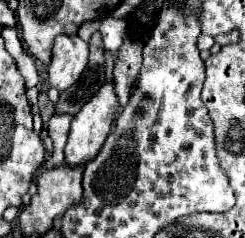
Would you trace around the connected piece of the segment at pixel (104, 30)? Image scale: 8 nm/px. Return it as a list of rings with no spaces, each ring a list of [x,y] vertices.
[[[107,16],[101,20],[101,28],[99,32],[103,34],[103,42],[105,42],[105,48],[113,52],[119,50],[119,44],[123,42],[123,36],[127,34],[127,22],[125,20],[117,20],[113,16]]]

